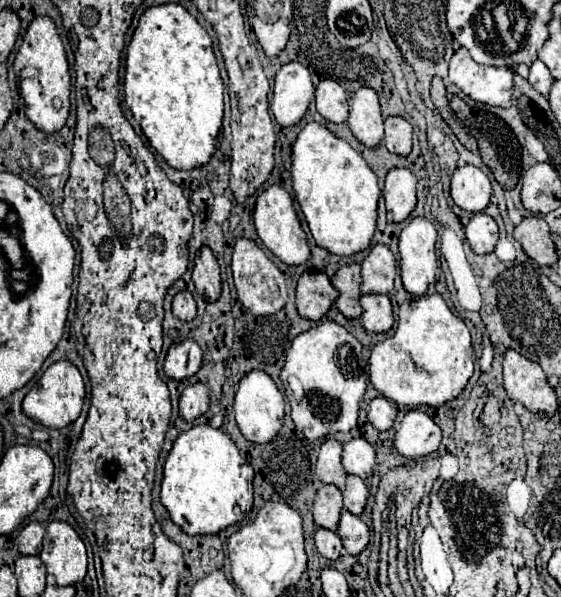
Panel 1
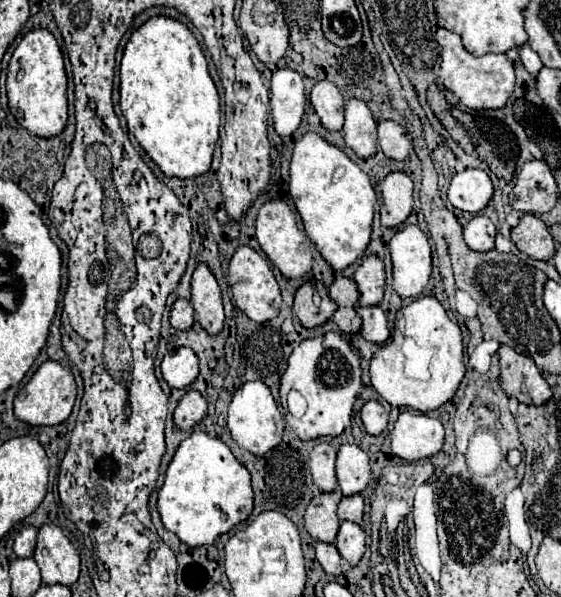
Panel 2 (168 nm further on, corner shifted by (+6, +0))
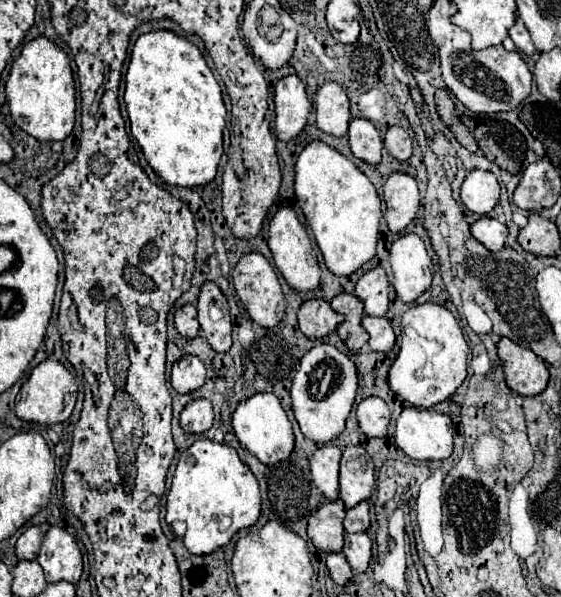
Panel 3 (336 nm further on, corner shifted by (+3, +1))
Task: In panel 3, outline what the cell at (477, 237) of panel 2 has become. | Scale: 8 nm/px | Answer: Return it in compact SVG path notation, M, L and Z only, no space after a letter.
M481 217L479 221L475 221L471 225L471 233L479 243L483 243L493 253L501 251L507 239L507 227L493 217Z

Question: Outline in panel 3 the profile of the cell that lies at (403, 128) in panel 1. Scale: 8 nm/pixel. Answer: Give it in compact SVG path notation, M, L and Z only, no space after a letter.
M389 127L385 133L385 149L397 159L397 161L407 161L413 153L413 143L411 135L403 127Z

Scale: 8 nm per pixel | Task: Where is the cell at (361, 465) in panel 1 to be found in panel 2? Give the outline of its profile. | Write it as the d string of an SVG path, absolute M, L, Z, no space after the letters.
M342 444L338 448L336 476L342 496L360 494L370 482L370 464L368 454L356 444Z

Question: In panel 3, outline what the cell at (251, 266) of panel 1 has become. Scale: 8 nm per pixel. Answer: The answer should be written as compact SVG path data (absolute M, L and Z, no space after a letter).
M261 253L243 255L231 273L231 281L235 285L239 301L243 303L249 317L257 325L261 325L261 327L279 325L279 321L285 315L285 297L283 297L283 291L281 291L281 285L279 285L279 279L277 279L273 265Z

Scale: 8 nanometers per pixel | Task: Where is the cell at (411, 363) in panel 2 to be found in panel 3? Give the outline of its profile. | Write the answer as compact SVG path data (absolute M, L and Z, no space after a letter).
M437 303L411 307L401 321L401 347L389 369L389 387L413 407L429 409L451 397L467 377L469 345L459 321Z

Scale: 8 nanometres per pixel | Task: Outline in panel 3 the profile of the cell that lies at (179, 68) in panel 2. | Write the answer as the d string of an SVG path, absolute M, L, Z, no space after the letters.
M163 29L139 35L131 51L123 99L131 121L131 133L141 145L147 163L165 183L181 187L201 187L213 181L223 155L223 127L227 109L223 105L219 83L207 67L201 51L189 39Z

